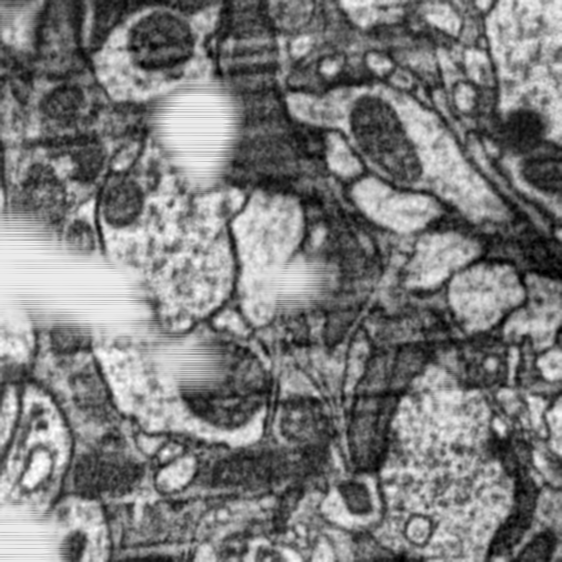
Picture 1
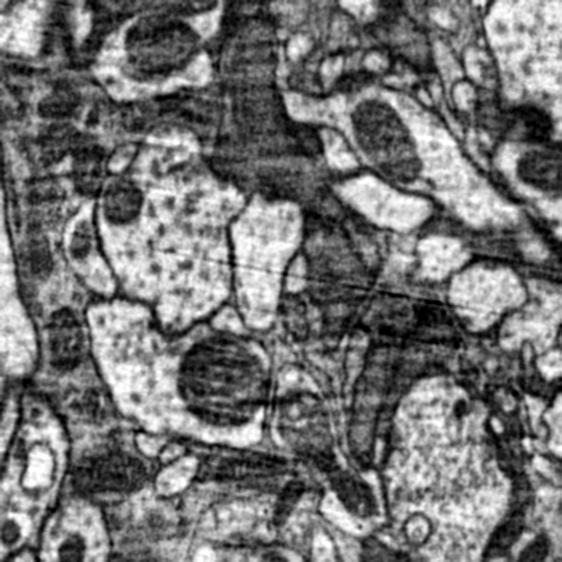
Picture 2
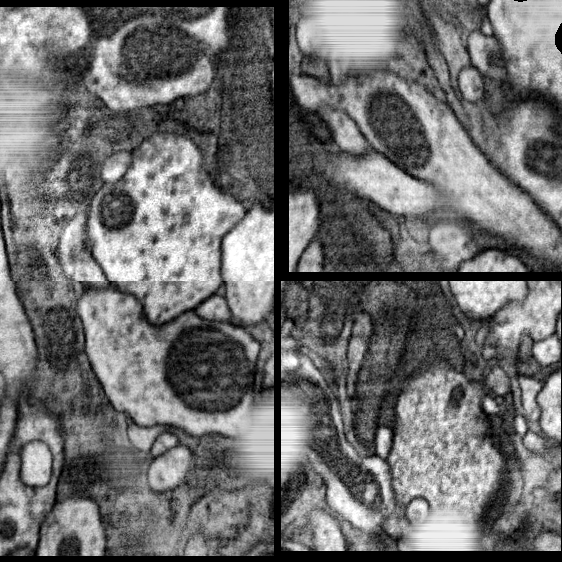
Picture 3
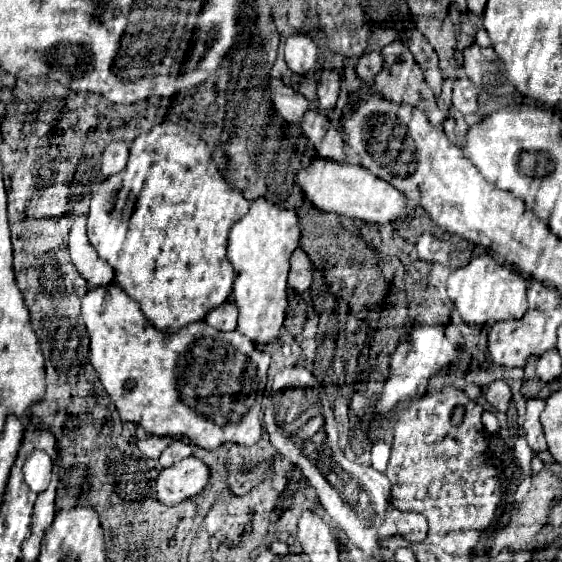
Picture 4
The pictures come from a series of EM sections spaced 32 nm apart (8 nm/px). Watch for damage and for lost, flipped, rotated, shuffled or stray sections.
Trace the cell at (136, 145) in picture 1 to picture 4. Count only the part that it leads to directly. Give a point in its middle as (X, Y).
(114, 159)

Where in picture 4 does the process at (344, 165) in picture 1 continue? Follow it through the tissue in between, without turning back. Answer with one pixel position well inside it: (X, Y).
(330, 145)

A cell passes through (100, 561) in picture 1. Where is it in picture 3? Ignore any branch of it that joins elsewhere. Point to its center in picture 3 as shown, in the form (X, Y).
(72, 549)

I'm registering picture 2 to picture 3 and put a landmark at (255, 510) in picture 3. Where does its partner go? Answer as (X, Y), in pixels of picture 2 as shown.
(260, 516)

